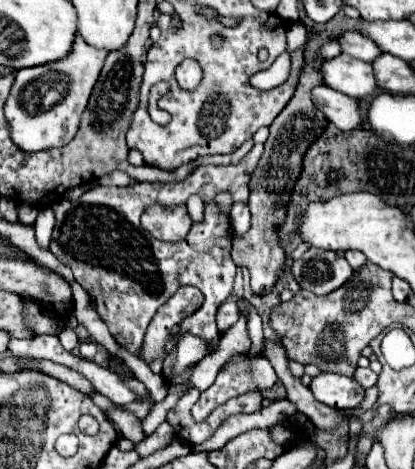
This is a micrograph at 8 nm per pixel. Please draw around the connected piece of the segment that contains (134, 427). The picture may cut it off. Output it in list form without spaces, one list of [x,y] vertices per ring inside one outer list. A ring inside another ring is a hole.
[[[114,404],[114,408],[108,410],[106,416],[110,418],[110,422],[118,428],[118,432],[120,432],[124,438],[128,438],[128,440],[132,440],[132,442],[144,440],[144,432],[142,432],[140,420],[138,420],[132,412],[128,412],[128,410],[124,410],[122,406]]]

